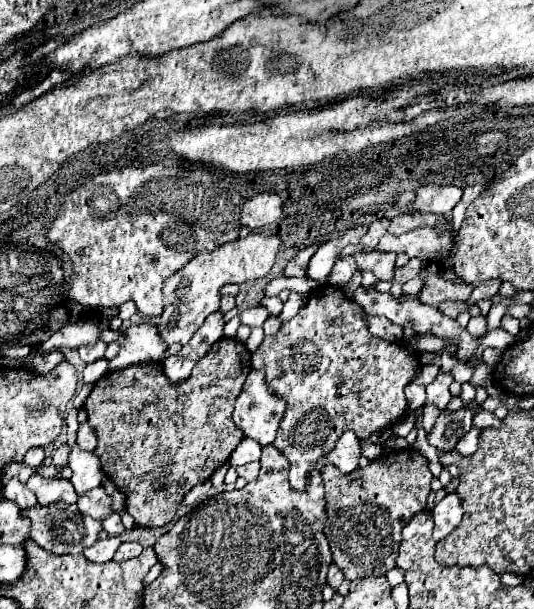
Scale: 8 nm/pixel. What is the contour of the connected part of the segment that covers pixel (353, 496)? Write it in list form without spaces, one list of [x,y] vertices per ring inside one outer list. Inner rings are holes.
[[[406,448],[382,454],[366,468],[350,474],[340,472],[332,464],[326,464],[320,474],[326,484],[328,520],[324,534],[332,548],[332,560],[344,572],[346,580],[384,576],[396,568],[400,532],[416,512],[426,508],[432,482],[428,460],[418,450]]]

